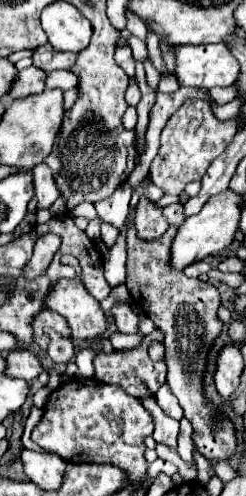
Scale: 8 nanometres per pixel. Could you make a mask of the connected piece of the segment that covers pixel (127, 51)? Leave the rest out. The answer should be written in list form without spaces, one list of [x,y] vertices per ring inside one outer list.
[[[127,41],[115,50],[114,59],[128,77],[135,75],[135,60]]]

